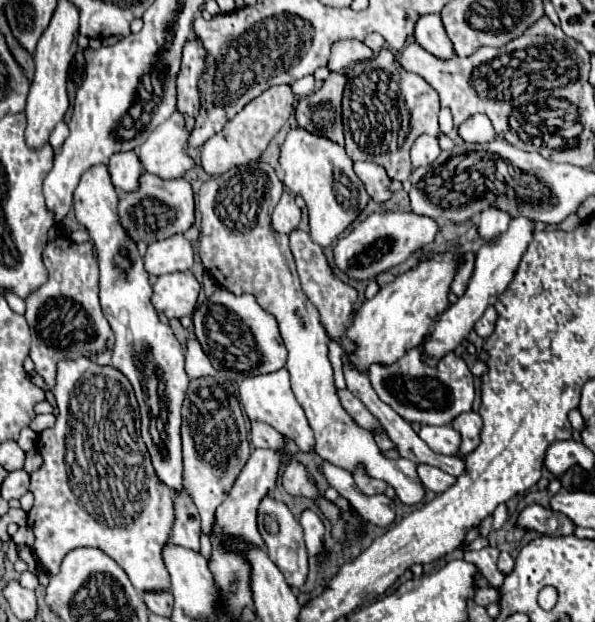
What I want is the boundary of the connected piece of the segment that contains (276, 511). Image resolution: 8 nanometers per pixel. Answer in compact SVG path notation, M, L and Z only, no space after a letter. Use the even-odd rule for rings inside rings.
M271 496L263 498L263 502L259 506L259 532L265 540L269 558L279 566L287 584L295 586L295 588L303 586L303 582L307 580L307 548L305 548L305 540L303 540L303 528L283 502L279 502Z

